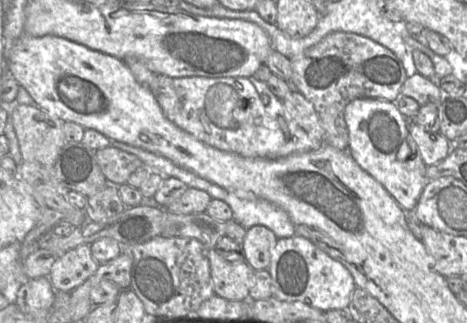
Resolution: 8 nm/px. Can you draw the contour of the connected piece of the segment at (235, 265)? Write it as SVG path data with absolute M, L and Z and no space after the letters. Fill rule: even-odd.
M215 248L208 250L214 295L228 301L249 300L256 271L246 261L229 261Z

